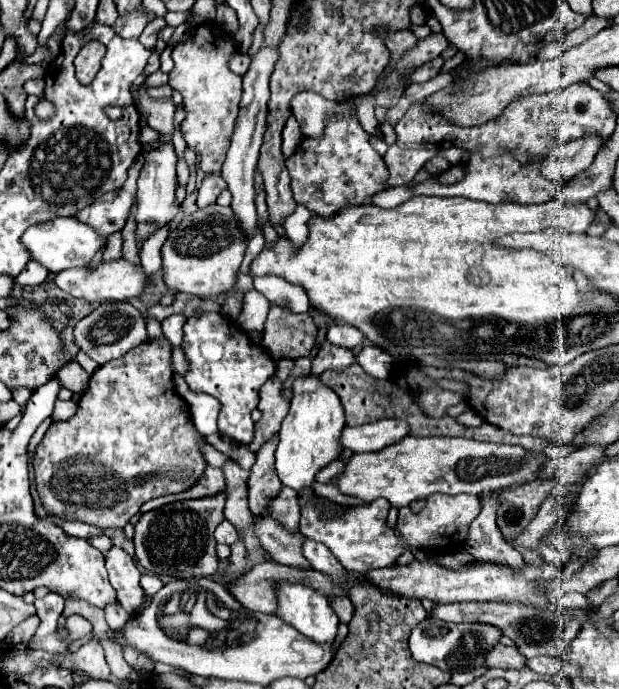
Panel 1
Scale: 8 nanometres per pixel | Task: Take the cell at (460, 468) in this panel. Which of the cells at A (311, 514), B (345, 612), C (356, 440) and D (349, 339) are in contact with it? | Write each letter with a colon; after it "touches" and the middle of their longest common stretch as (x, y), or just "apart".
A: touches (452, 494)
B: apart
C: touches (382, 447)
D: apart

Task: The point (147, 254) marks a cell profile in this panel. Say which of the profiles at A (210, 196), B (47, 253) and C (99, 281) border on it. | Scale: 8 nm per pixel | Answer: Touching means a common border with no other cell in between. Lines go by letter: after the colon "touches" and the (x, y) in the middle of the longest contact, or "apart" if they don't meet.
A: apart
B: apart
C: touches (144, 274)

